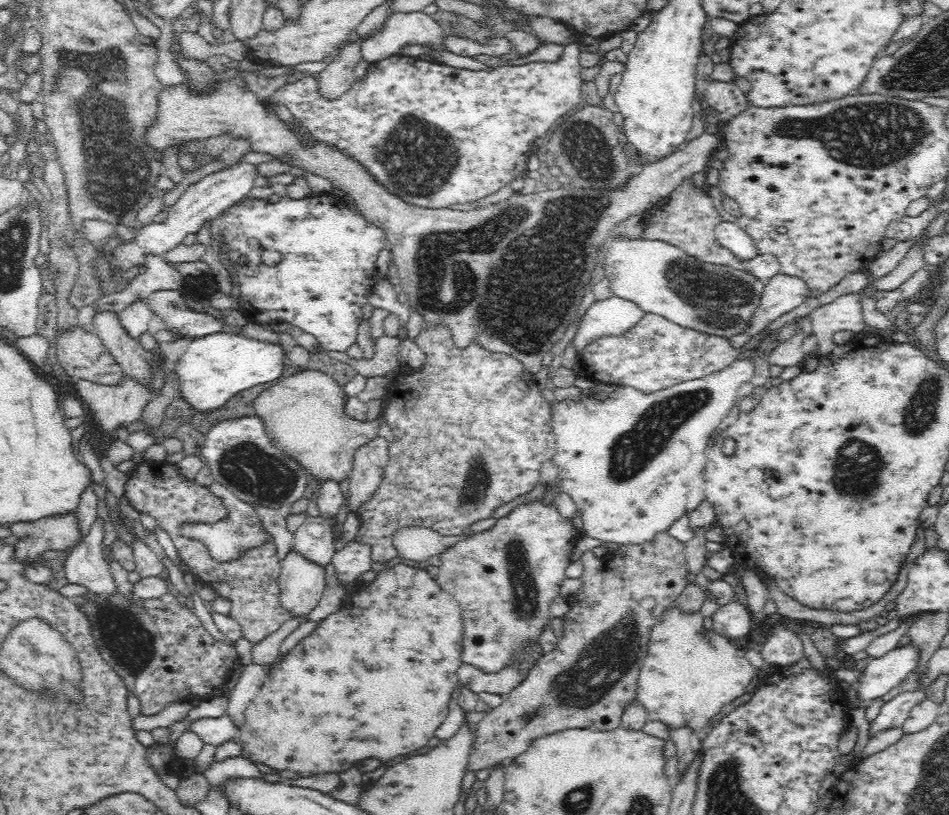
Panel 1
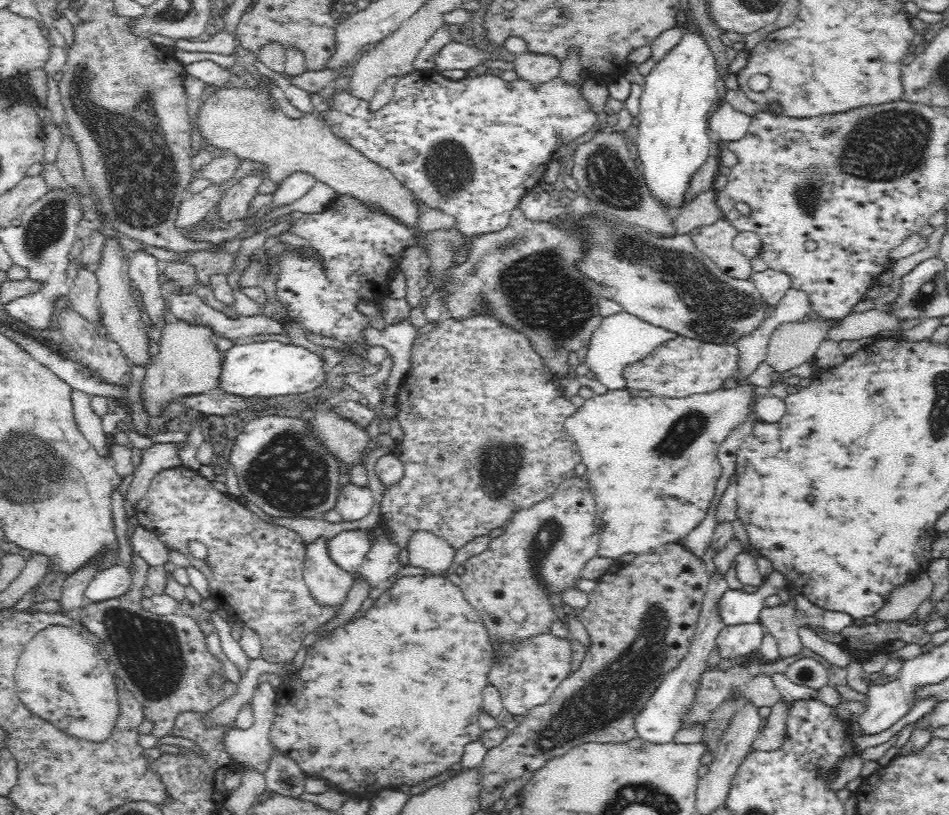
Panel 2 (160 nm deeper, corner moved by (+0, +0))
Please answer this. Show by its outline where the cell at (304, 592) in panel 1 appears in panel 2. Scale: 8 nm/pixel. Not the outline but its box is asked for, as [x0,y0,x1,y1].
[302,538,354,607]

